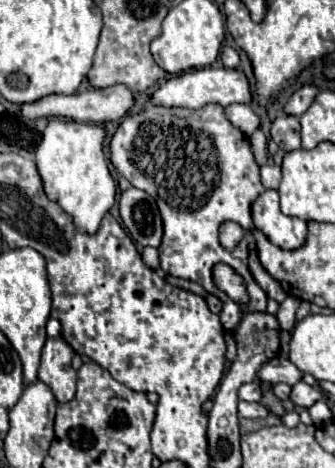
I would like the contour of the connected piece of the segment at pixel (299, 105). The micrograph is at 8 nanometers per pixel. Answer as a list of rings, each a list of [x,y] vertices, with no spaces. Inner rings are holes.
[[[314,84],[302,86],[300,90],[296,90],[296,92],[290,96],[290,100],[288,100],[286,106],[284,106],[284,112],[290,114],[290,116],[300,116],[300,114],[304,114],[304,112],[308,110],[308,106],[312,104],[312,100],[314,100],[316,94],[318,94],[318,88],[316,88]]]

